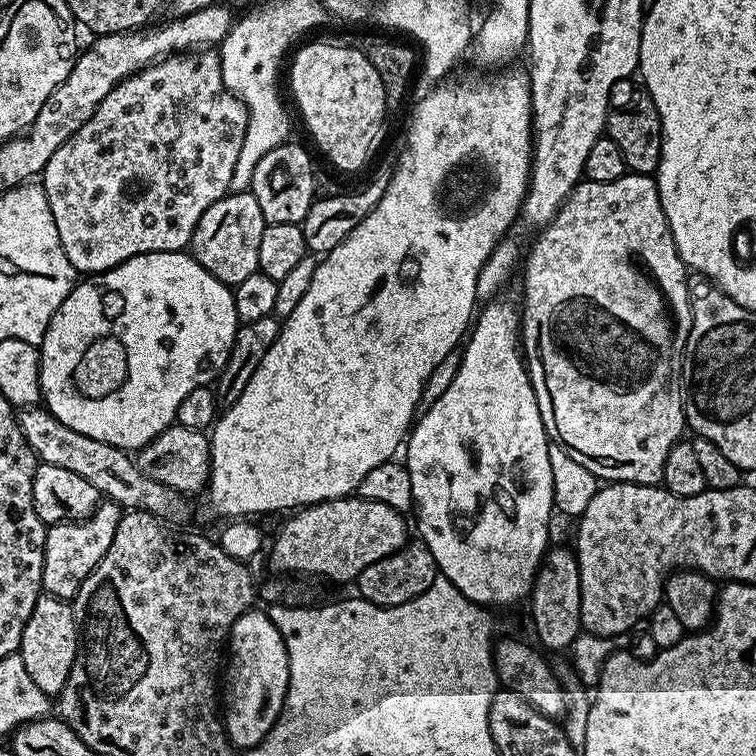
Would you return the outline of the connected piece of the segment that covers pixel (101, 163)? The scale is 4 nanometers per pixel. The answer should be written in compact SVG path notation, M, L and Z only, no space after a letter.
M189 50L165 56L155 64L149 64L141 72L128 76L117 88L110 90L110 94L102 98L91 118L65 144L54 150L54 158L46 162L42 173L42 186L50 202L50 214L54 214L54 226L58 226L62 250L66 250L66 258L70 258L77 273L105 272L138 254L147 252L179 252L187 249L192 243L194 226L198 226L198 218L202 218L202 214L206 214L206 210L214 206L214 202L227 196L230 191L230 178L234 178L234 166L238 166L238 154L242 154L242 142L246 138L247 125L248 108L224 86L220 53L216 50Z

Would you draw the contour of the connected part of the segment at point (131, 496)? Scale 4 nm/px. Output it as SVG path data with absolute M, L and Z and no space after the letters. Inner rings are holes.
M43 406L19 409L18 419L22 434L34 450L40 464L62 466L62 470L71 470L73 474L79 474L81 478L86 478L86 482L90 482L90 486L94 486L94 490L100 492L101 497L107 498L111 503L119 504L121 509L148 512L157 518L173 516L176 520L182 519L187 514L188 504L184 501L187 499L170 486L162 486L162 482L154 482L154 478L146 478L146 474L142 474L142 470L136 468L135 459L124 449L110 446L106 442L98 442L98 438L86 438L86 434L78 434L78 430L70 430L70 426L62 426L62 422L58 422L58 418L51 416L48 409Z

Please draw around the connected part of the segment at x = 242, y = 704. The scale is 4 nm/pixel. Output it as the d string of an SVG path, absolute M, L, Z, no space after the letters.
M267 611L243 612L226 641L226 671L222 676L222 719L228 741L237 750L258 746L270 734L288 689L288 655L278 626Z

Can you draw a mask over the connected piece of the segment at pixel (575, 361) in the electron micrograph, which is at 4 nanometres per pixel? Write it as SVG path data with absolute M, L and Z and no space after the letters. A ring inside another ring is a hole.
M626 174L614 182L594 182L593 180L581 179L580 183L572 189L563 206L556 212L555 218L550 223L543 225L539 229L540 237L532 244L532 249L527 249L528 261L524 264L524 308L522 304L522 352L526 357L528 365L528 376L534 386L534 394L538 398L538 410L542 414L544 429L548 431L549 441L562 446L562 450L584 466L590 474L596 476L604 482L619 482L622 484L654 484L659 485L664 479L664 467L666 466L666 454L678 443L681 443L683 432L686 432L686 421L684 418L684 392L682 391L682 361L684 358L684 347L690 334L692 325L692 301L690 299L690 279L686 271L684 259L678 254L674 238L670 234L670 226L666 222L666 214L662 210L660 195L656 189L656 181L648 174Z

